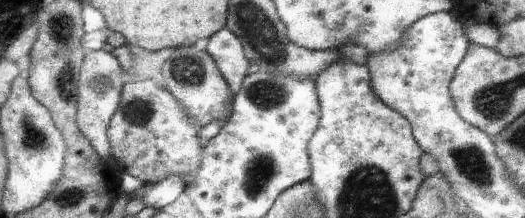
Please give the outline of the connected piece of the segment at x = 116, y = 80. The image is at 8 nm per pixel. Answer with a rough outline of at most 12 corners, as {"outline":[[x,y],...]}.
{"outline":[[88,52],[77,87],[77,126],[112,164],[107,131],[123,86],[118,60]]}

